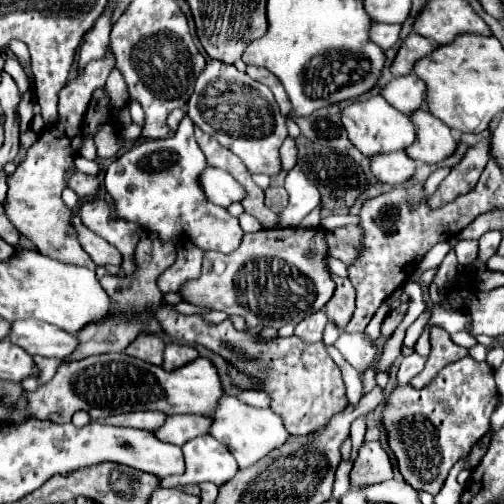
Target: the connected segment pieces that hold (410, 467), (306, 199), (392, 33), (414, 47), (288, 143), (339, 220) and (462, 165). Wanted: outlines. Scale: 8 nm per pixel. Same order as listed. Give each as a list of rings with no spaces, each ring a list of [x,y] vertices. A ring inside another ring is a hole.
[[[471,356],[445,366],[437,378],[421,390],[397,386],[387,398],[383,424],[405,482],[415,490],[437,494],[453,464],[467,456],[471,446],[489,432],[489,418],[497,406],[499,392],[493,380],[493,368]]]
[[[299,164],[287,174],[285,190],[289,192],[289,204],[279,214],[277,228],[299,226],[301,220],[321,202],[321,192],[317,184],[309,178],[309,174],[305,174],[305,170]]]
[[[373,24],[373,30],[369,34],[373,42],[377,42],[377,46],[387,50],[395,46],[395,42],[399,40],[399,32],[401,32],[399,24]]]
[[[411,34],[411,36],[403,42],[401,50],[397,52],[397,58],[395,58],[393,66],[391,66],[393,76],[411,74],[415,62],[421,60],[423,56],[431,54],[433,50],[435,50],[435,44],[433,44],[433,42],[429,42],[427,38],[421,38],[419,34]]]
[[[287,137],[282,146],[280,147],[280,157],[282,162],[282,168],[285,171],[290,171],[297,161],[297,147],[293,138]]]
[[[331,214],[321,220],[321,226],[326,229],[334,229],[348,224],[359,224],[359,216],[351,216],[346,214]]]
[[[489,138],[469,148],[465,158],[451,170],[451,174],[439,184],[437,192],[427,200],[427,206],[439,208],[447,202],[453,202],[457,196],[463,196],[469,190],[473,190],[487,160],[489,160]]]

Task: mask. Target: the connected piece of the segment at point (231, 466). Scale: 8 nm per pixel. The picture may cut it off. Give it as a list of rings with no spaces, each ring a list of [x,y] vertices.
[[[199,436],[183,446],[185,454],[185,474],[173,476],[159,483],[160,488],[173,488],[178,485],[213,482],[223,486],[237,474],[237,462],[225,444],[217,442],[213,436]]]

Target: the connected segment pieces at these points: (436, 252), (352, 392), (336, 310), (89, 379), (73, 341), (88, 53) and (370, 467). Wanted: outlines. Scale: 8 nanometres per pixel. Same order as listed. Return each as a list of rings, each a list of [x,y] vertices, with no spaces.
[[[443,241],[436,244],[423,258],[423,260],[416,266],[416,274],[421,274],[428,269],[439,265],[450,250],[448,242]]]
[[[325,345],[327,353],[335,364],[341,368],[343,372],[343,380],[347,384],[347,396],[363,396],[363,382],[361,382],[360,373],[357,370],[353,370],[353,366],[345,362],[345,358],[341,356],[341,352],[335,348],[335,346]]]
[[[333,276],[333,280],[337,282],[337,294],[333,294],[333,298],[327,302],[325,314],[331,324],[335,324],[339,330],[343,330],[355,312],[355,290],[353,290],[353,284],[349,282],[349,278]]]
[[[121,352],[63,362],[47,384],[39,384],[39,388],[29,394],[29,402],[33,402],[33,414],[37,414],[39,420],[67,424],[77,410],[89,412],[93,420],[105,420],[115,414],[139,410],[159,410],[169,416],[213,414],[223,394],[219,372],[207,356],[197,358],[181,370],[165,372],[161,366],[129,358]]]
[[[37,320],[13,322],[13,334],[9,336],[9,340],[29,350],[29,354],[41,354],[57,360],[69,358],[79,346],[79,340],[73,334]]]
[[[111,8],[105,10],[103,18],[99,18],[93,30],[85,36],[85,42],[81,44],[81,54],[79,54],[79,68],[89,60],[105,58],[105,52],[109,46],[109,32],[111,32],[109,16],[111,16]]]
[[[367,442],[351,468],[351,486],[365,486],[365,482],[385,482],[393,478],[393,466],[389,454],[383,450],[381,442]]]

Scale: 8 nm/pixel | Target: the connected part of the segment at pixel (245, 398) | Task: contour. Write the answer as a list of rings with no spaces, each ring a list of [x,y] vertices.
[[[243,391],[238,398],[248,405],[259,408],[268,408],[270,404],[269,396],[262,391]]]

